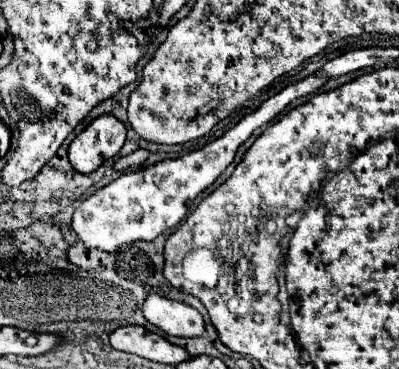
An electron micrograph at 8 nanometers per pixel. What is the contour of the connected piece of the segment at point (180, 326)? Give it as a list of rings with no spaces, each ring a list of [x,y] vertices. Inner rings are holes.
[[[150,292],[142,304],[142,314],[164,330],[168,336],[202,336],[204,332],[204,320],[202,314],[184,304],[184,302],[174,302],[158,292]]]

